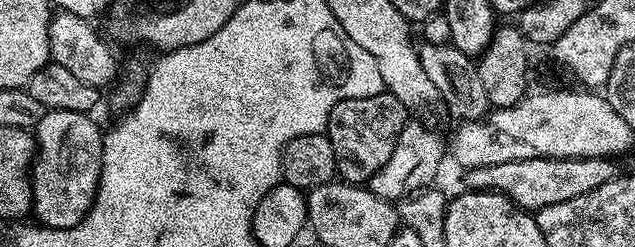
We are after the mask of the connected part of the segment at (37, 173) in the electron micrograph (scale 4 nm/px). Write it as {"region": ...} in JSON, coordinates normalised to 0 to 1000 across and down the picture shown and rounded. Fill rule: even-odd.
{"region":[[[72,445],[55,518],[57,640],[50,664],[50,850],[66,915],[115,923],[142,854],[162,680],[162,551],[142,462],[118,445]]]}

